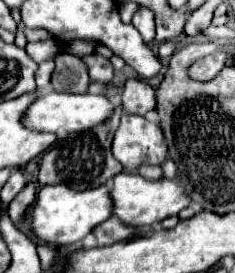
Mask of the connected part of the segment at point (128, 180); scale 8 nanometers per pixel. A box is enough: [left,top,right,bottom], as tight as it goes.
[111,172,191,228]

